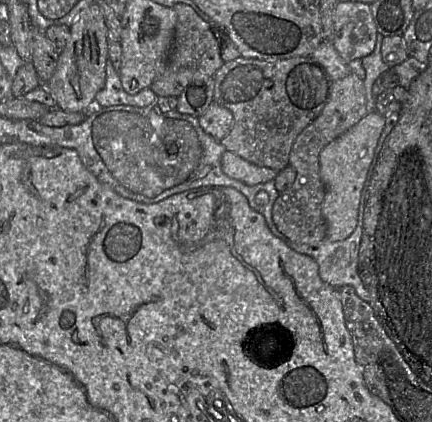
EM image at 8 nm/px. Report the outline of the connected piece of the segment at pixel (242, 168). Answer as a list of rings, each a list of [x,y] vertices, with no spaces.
[[[230,151],[223,153],[221,168],[224,174],[248,186],[272,181],[279,173],[271,168],[252,164]]]

